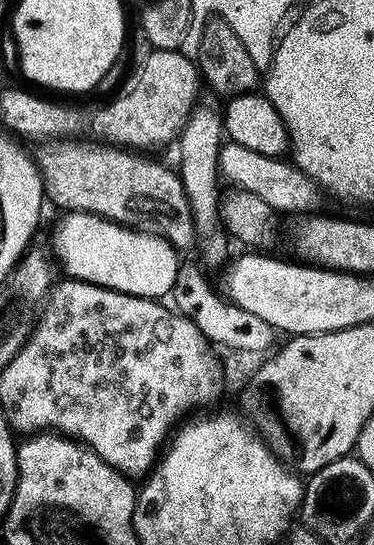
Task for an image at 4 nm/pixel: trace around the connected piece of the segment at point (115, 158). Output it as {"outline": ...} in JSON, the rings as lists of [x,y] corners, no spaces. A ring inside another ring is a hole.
{"outline":[[[75,139],[50,140],[40,144],[39,157],[35,162],[41,175],[42,192],[49,200],[63,208],[63,211],[87,211],[101,218],[109,219],[113,223],[133,227],[167,240],[178,251],[184,251],[194,246],[196,231],[193,228],[193,217],[187,201],[185,187],[180,174],[165,167],[161,163],[143,159],[141,155],[129,152],[122,148],[101,145],[93,147],[77,143]]]}

